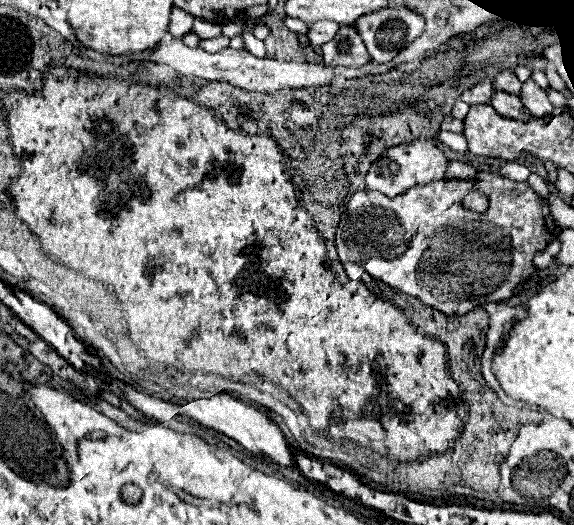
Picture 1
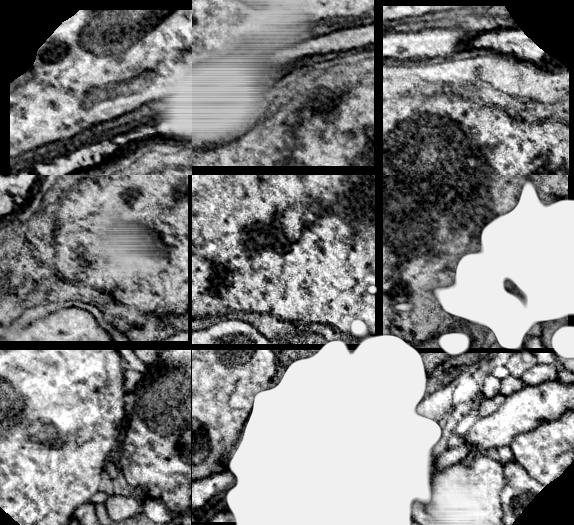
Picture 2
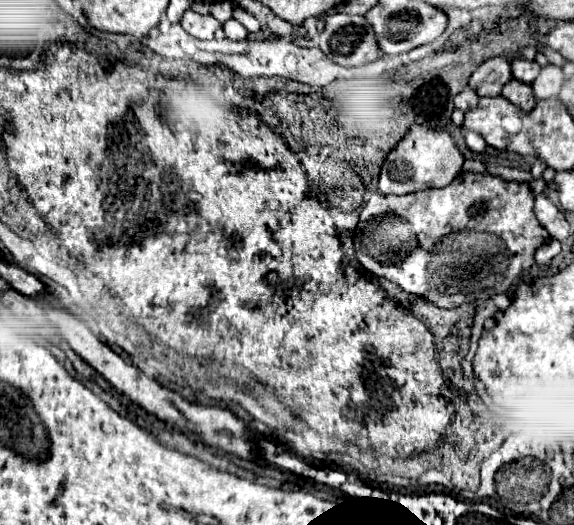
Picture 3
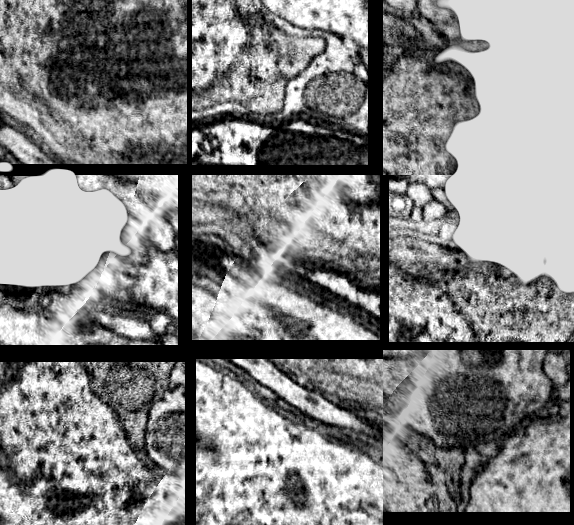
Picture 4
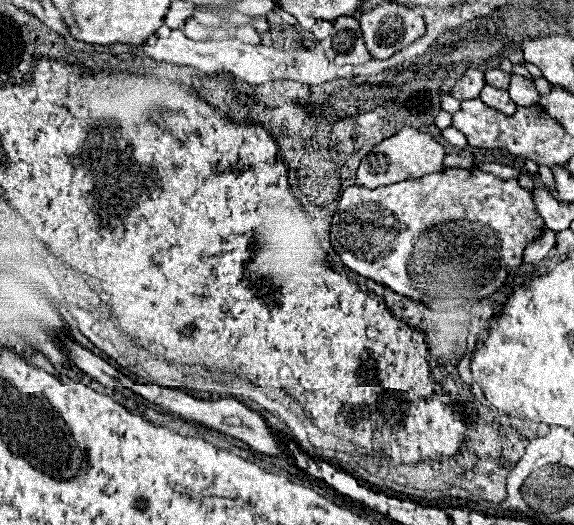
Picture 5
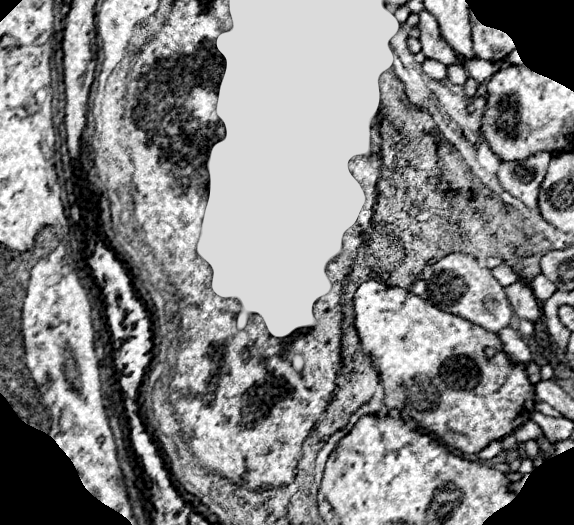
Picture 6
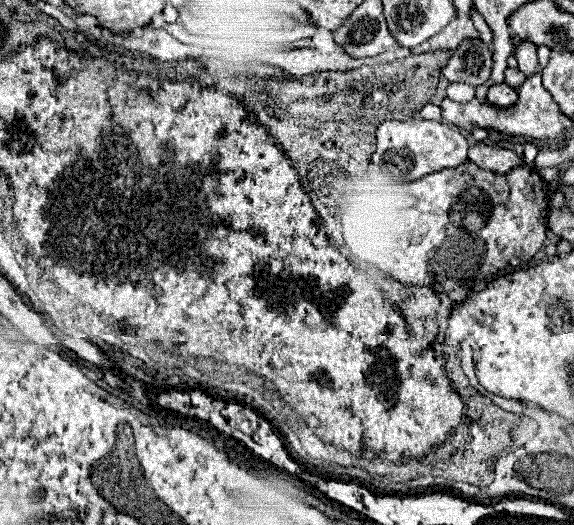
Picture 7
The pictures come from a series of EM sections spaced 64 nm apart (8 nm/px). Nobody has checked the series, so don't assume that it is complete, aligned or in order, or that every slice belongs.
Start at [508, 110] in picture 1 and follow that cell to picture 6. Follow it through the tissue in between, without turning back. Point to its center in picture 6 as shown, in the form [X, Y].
[568, 315]

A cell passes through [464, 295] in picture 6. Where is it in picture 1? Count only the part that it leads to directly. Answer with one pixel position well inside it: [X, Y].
[420, 162]

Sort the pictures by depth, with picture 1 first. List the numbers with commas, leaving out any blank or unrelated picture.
1, 5, 3, 4, 2, 7, 6

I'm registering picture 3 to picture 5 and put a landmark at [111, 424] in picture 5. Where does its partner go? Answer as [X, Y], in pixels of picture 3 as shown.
[97, 425]

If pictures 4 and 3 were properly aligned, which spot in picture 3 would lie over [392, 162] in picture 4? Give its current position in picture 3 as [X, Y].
[48, 153]

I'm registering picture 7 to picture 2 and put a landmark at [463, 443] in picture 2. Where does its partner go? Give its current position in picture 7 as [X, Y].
[291, 15]

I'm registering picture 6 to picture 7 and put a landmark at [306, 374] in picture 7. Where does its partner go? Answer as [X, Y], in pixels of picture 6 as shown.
[208, 343]

